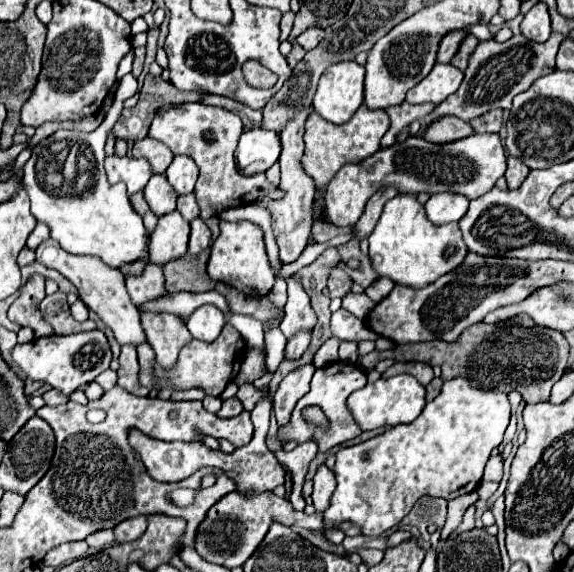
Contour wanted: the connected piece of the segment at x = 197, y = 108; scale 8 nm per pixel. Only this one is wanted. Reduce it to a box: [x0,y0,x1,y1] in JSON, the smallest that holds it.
[148,101,278,221]

